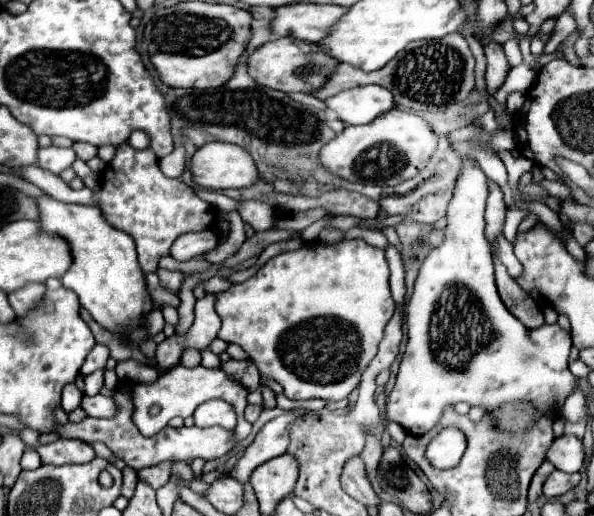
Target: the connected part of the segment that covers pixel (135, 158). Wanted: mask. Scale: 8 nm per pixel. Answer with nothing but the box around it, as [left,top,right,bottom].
[17,142,217,272]

